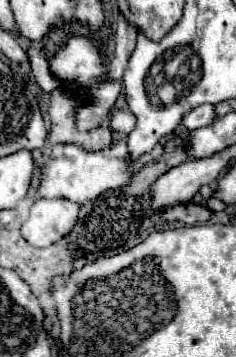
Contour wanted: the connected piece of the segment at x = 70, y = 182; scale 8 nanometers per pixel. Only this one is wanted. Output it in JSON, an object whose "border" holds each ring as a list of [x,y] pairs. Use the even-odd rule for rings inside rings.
{"border":[[[125,139],[103,149],[103,151],[83,151],[75,145],[65,145],[65,159],[51,159],[43,169],[43,181],[39,187],[39,195],[47,199],[71,199],[73,203],[85,205],[87,201],[95,199],[99,193],[115,187],[127,187],[131,179],[147,165],[155,163],[155,159],[163,157],[163,145],[155,145],[147,155],[141,155],[139,159],[127,159],[127,143]]]}

